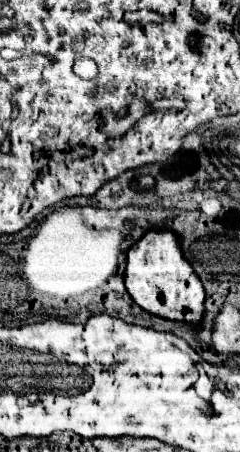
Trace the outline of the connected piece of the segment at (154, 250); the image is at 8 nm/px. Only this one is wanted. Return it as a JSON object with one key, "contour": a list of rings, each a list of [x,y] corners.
{"contour":[[[170,230],[146,232],[146,236],[142,236],[142,240],[138,240],[128,250],[128,266],[124,280],[128,294],[142,310],[166,320],[192,324],[196,328],[202,324],[206,292],[202,288],[198,274],[182,256],[180,242],[174,232]]]}

